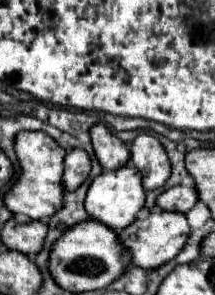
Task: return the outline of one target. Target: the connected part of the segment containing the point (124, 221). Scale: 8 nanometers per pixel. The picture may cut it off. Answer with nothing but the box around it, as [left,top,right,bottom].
[86,164,146,230]

